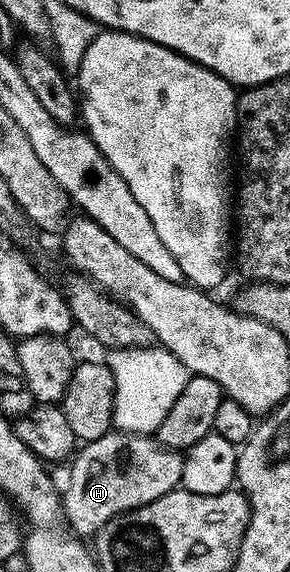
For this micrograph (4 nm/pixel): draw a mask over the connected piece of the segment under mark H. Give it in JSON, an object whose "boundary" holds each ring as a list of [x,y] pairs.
{"boundary":[[[112,430],[106,432],[106,434],[101,438],[86,441],[86,443],[76,451],[73,459],[70,461],[69,467],[71,467],[71,481],[68,482],[67,489],[64,487],[61,492],[63,519],[67,521],[67,527],[80,538],[94,538],[98,536],[99,531],[101,531],[113,518],[117,518],[123,512],[132,512],[133,510],[137,510],[141,506],[145,506],[149,502],[153,502],[165,494],[174,492],[175,489],[180,487],[183,483],[183,456],[180,455],[176,449],[164,448],[163,445],[159,443],[158,439],[152,438],[150,435],[136,434],[134,432]]]}

